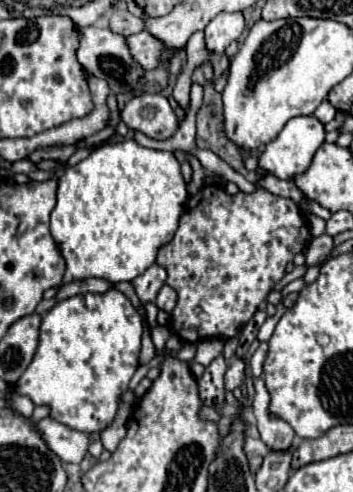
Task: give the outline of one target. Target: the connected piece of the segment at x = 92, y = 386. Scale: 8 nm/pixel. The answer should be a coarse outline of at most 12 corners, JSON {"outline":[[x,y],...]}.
{"outline":[[116,290],[44,318],[16,394],[106,428],[138,368],[142,318]]}

